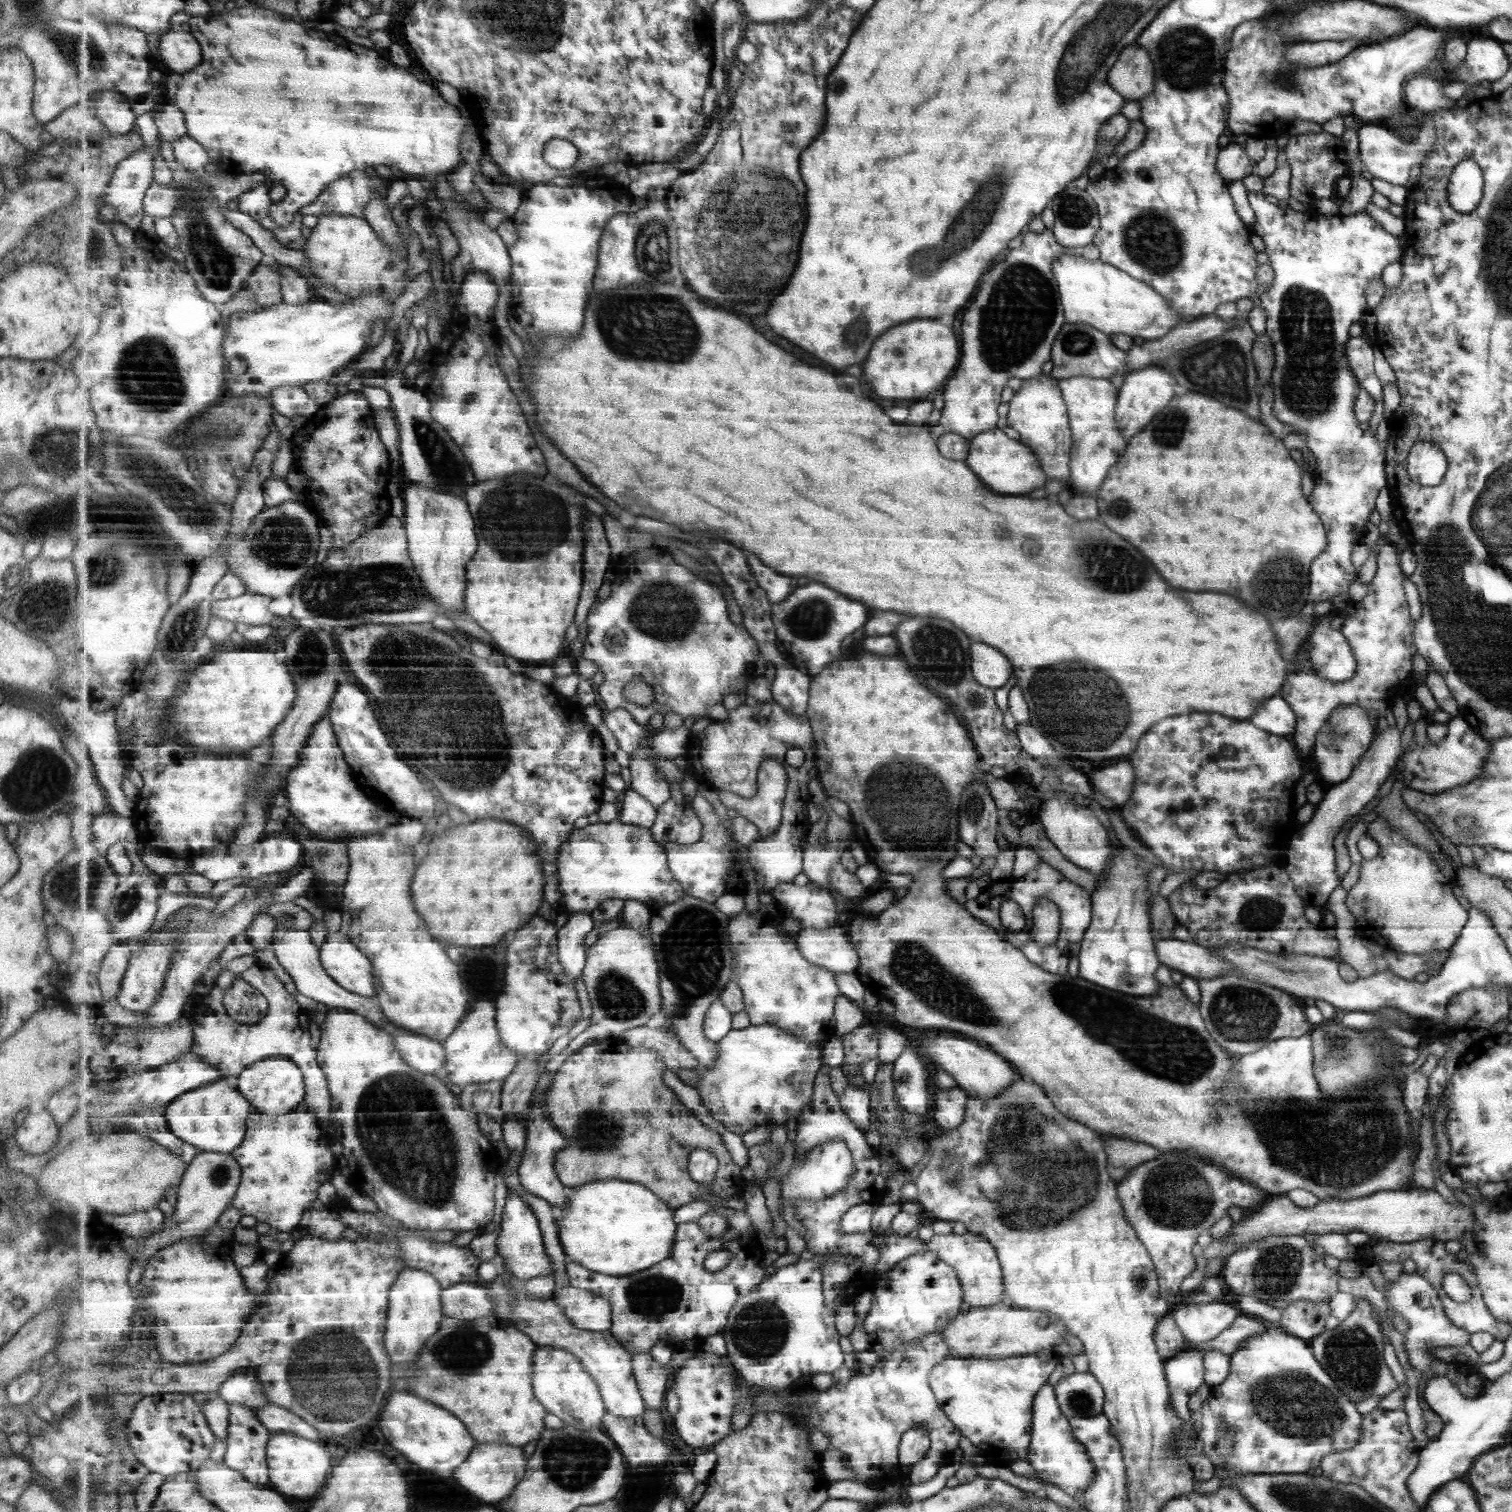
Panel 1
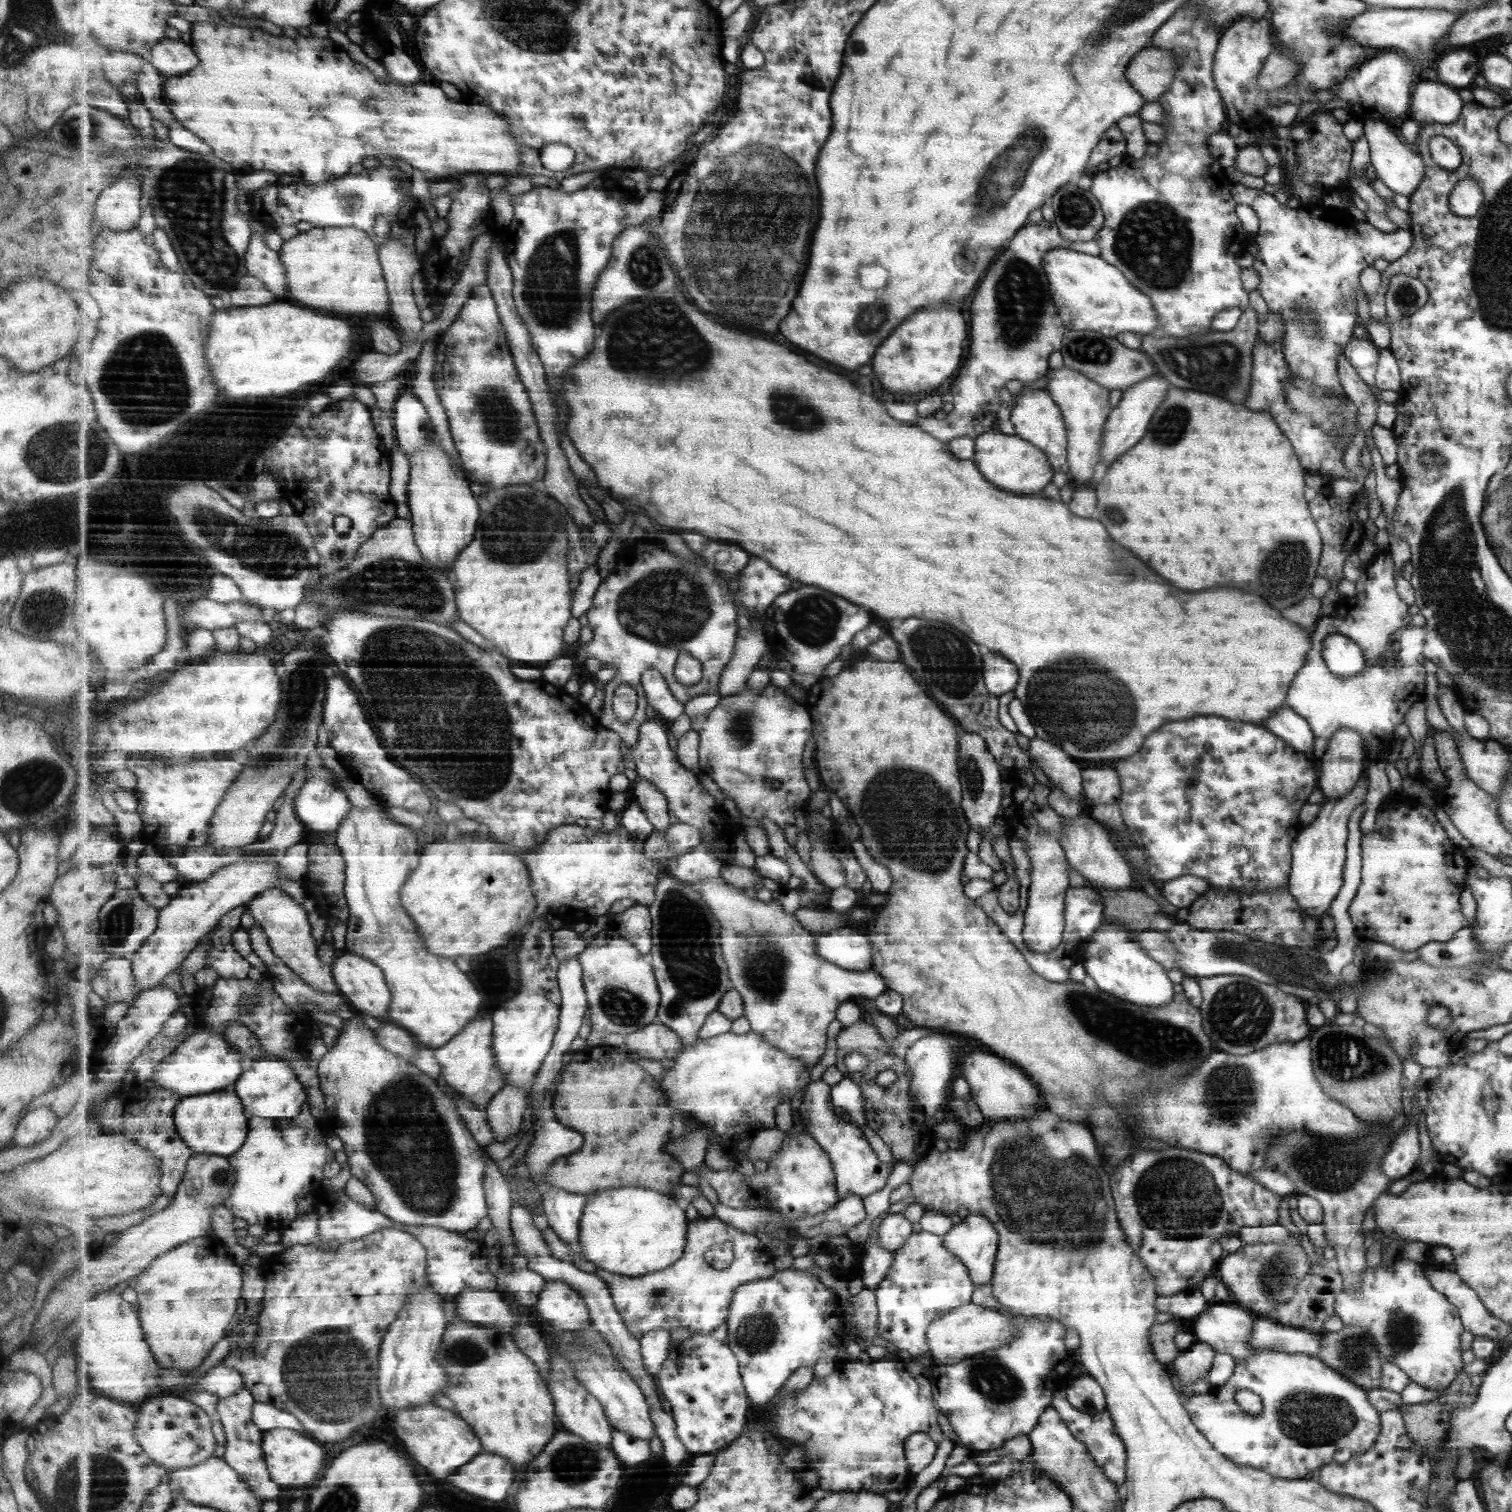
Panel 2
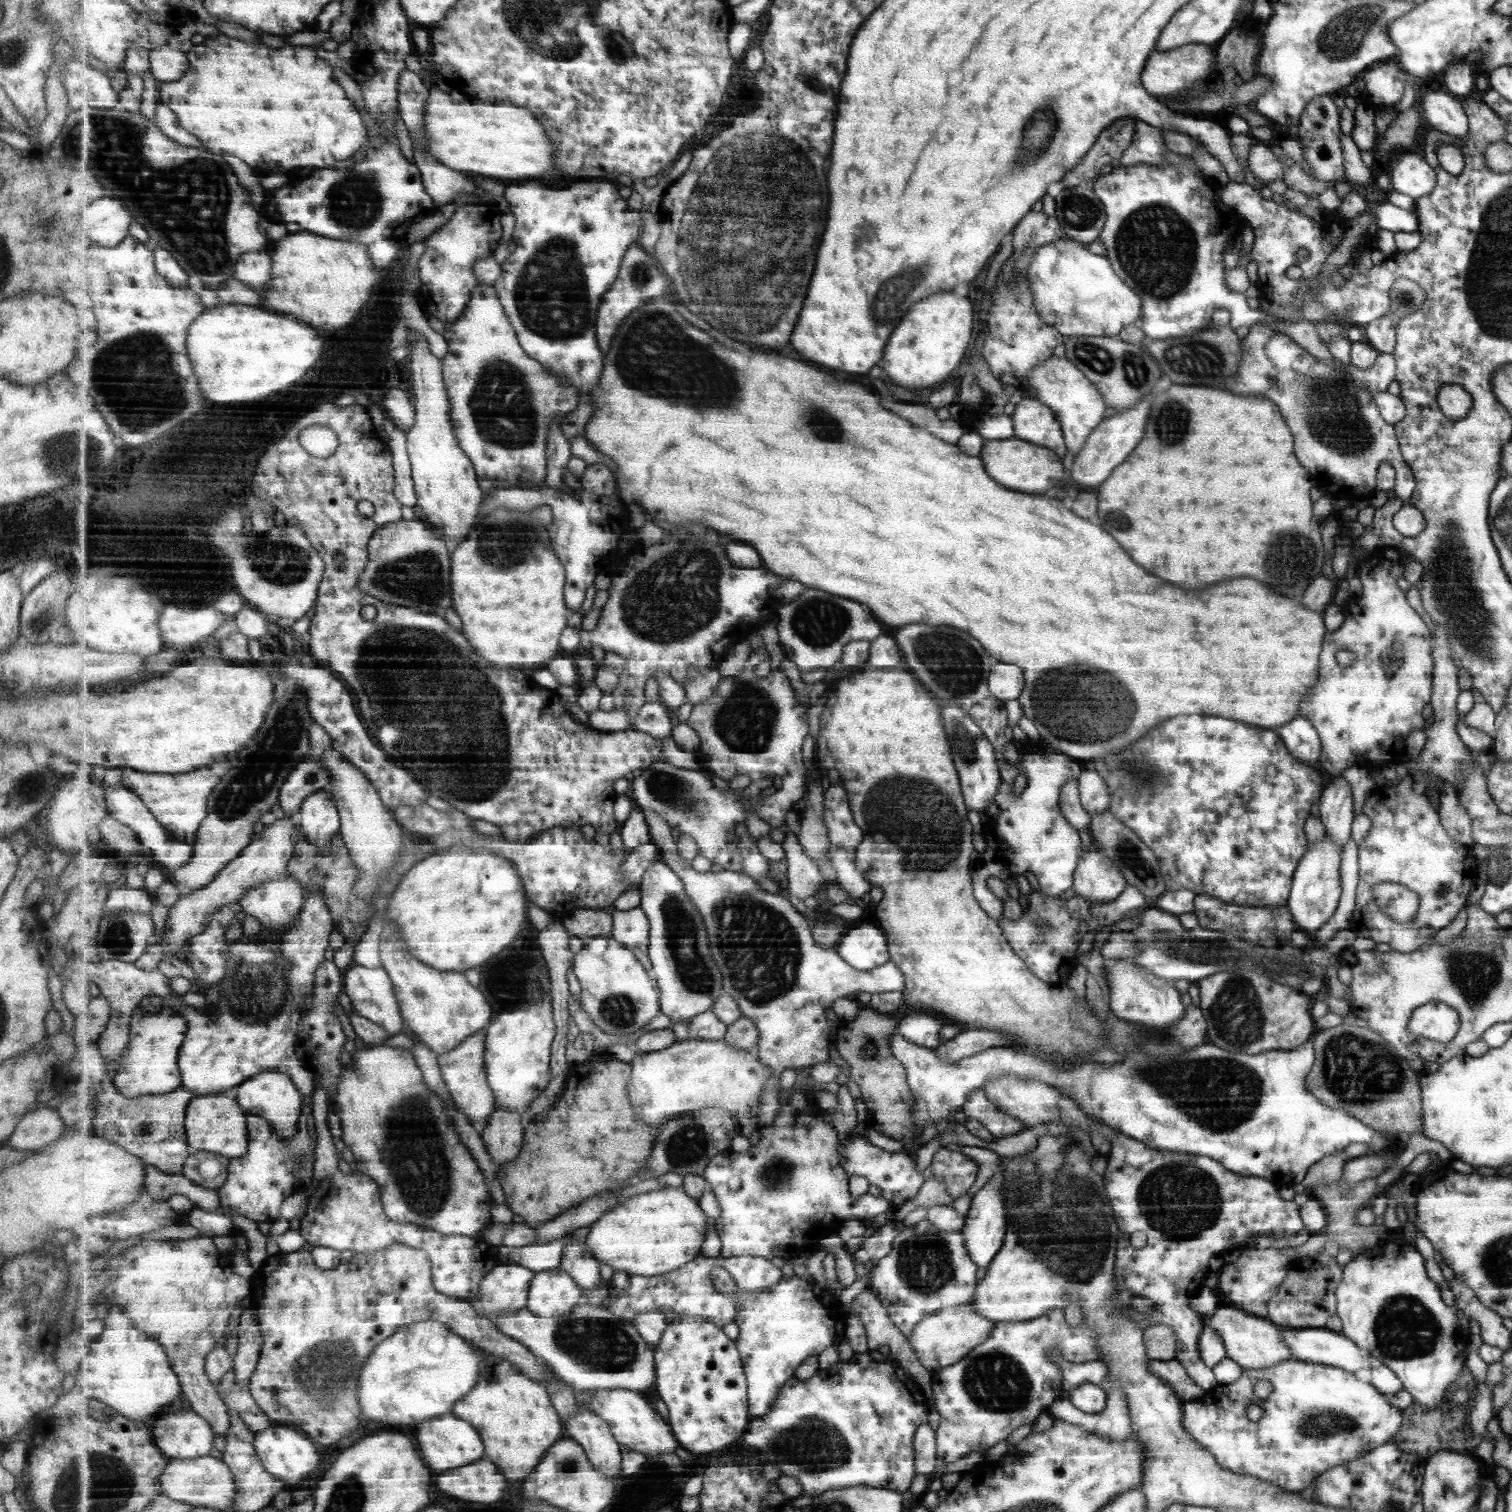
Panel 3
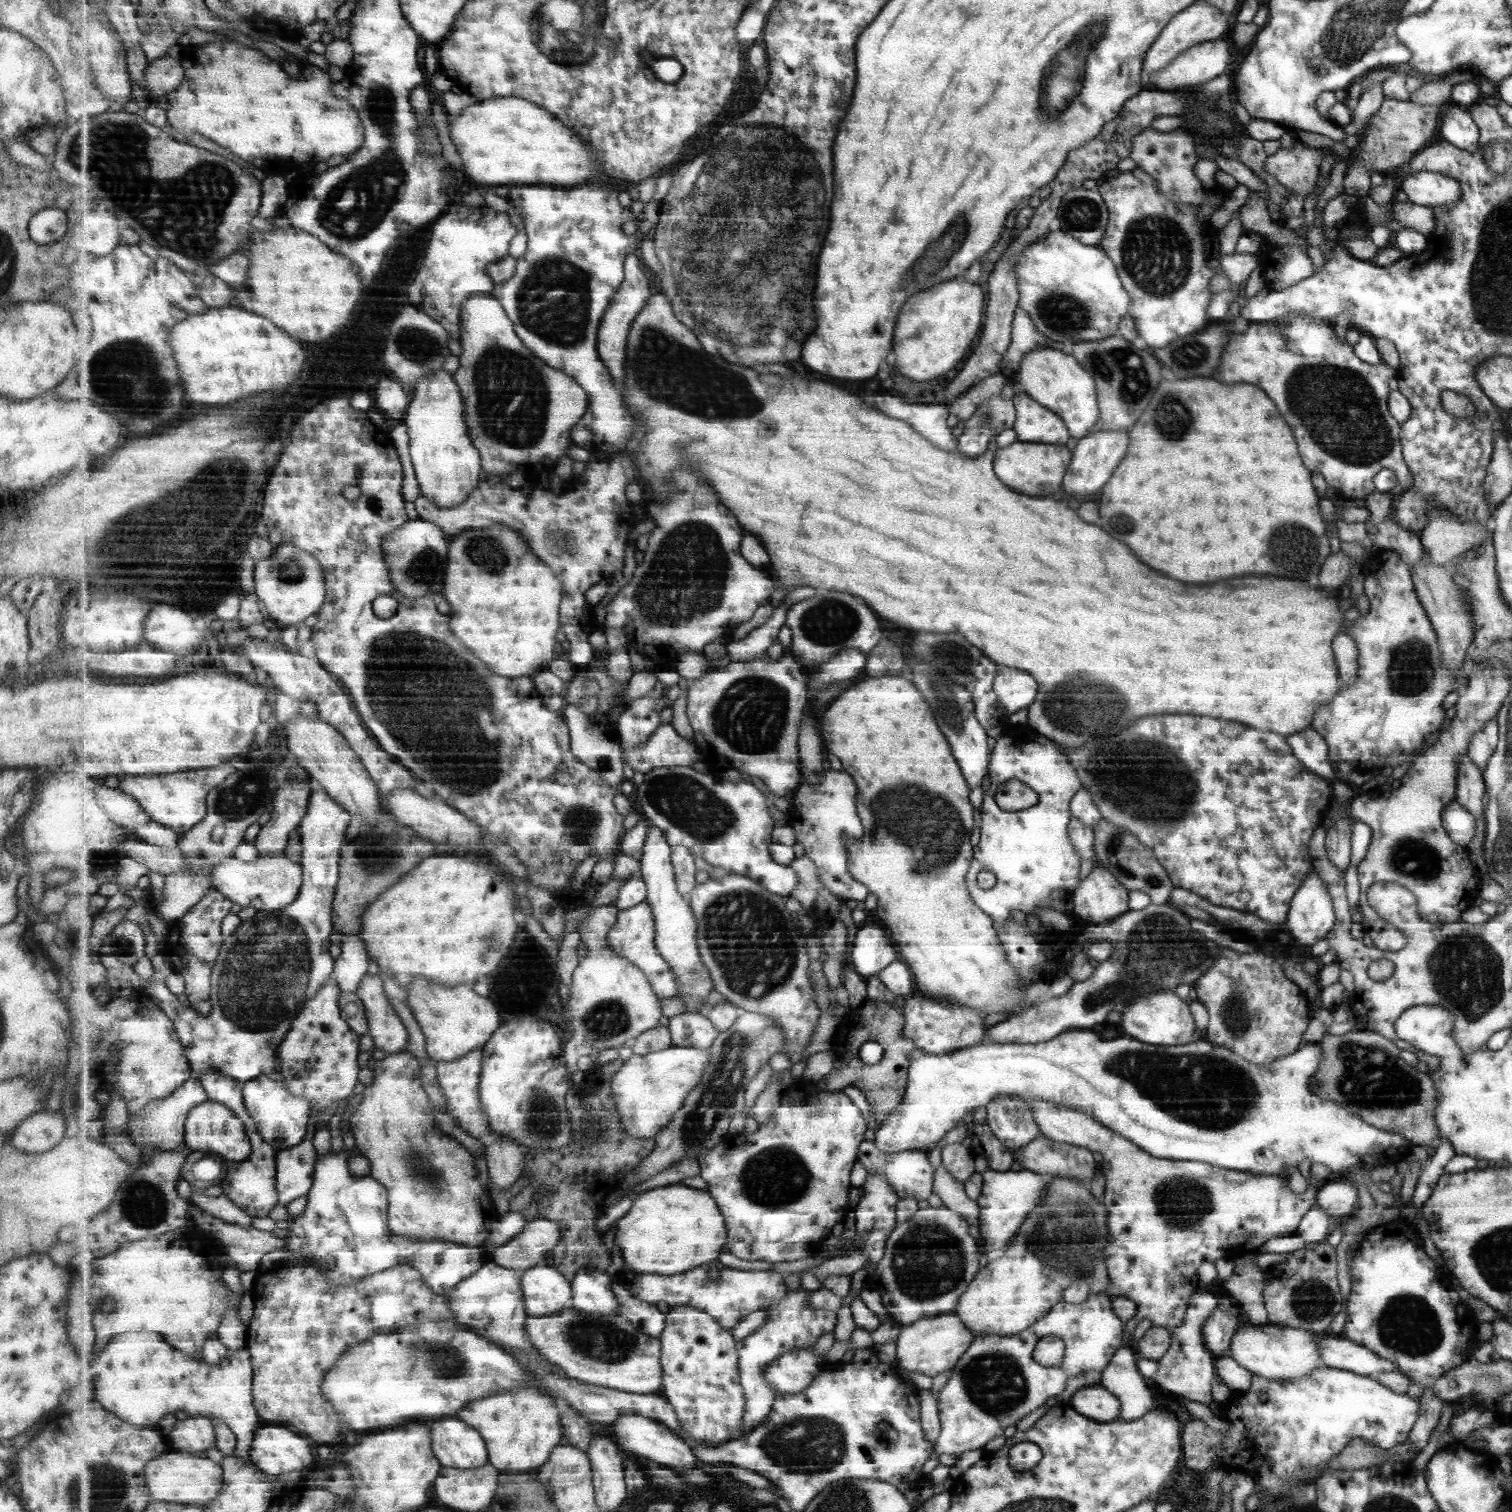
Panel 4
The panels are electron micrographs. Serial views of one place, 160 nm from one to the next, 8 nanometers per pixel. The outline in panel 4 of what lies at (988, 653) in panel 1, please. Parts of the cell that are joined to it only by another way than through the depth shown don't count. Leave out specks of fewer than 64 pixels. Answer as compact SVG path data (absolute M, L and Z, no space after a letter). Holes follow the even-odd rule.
M998 666L997 676L994 678L993 691L998 695L998 702L1006 711L1004 720L1010 714L1026 708L1034 700L1035 693L1038 692L1038 684L1025 674L1025 671L1013 668Z

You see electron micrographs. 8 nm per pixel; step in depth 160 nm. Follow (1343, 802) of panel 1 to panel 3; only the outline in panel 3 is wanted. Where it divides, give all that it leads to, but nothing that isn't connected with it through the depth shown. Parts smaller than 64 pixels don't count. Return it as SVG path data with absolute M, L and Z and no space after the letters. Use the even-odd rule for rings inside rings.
M1327 833L1312 845L1310 842L1307 844L1307 850L1294 870L1289 898L1286 901L1292 921L1301 932L1311 934L1333 916L1342 892L1341 854L1342 849Z

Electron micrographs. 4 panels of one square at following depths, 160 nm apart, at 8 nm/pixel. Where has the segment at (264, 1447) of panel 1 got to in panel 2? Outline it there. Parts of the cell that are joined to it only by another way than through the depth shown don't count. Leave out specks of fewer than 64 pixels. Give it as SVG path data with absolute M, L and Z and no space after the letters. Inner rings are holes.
M245 1387L239 1394L229 1398L220 1399L217 1402L217 1415L224 1424L226 1430L227 1444L224 1458L235 1470L239 1471L243 1482L247 1482L262 1502L271 1501L281 1494L281 1486L277 1484L270 1475L270 1467L266 1461L263 1450L262 1431L254 1421L254 1407L256 1404L254 1394Z

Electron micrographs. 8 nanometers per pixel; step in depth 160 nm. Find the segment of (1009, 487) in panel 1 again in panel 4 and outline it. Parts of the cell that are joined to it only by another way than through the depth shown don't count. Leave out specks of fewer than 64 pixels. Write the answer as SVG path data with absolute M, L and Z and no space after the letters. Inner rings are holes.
M1011 442L1009 446L998 448L994 452L994 473L1011 490L1027 496L1050 497L1061 490L1062 478L1069 468L1071 452L1065 445L1048 445L1028 442Z

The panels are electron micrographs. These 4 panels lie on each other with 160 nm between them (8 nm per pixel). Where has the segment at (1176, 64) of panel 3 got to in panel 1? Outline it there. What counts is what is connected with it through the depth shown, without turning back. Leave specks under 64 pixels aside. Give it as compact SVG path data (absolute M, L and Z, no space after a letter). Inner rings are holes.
M1138 44L1127 45L1118 54L1118 60L1110 68L1108 80L1111 88L1119 92L1127 101L1137 101L1145 98L1147 94L1154 92L1156 85L1156 74L1153 74L1154 62L1152 62L1149 51Z

